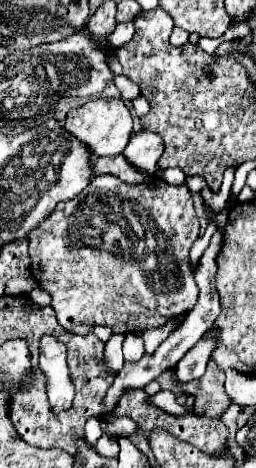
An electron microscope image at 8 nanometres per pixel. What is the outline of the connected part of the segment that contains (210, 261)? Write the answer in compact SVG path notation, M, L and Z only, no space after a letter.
M216 231L210 239L210 245L208 249L204 251L202 259L200 259L200 265L196 269L196 283L198 283L198 289L200 289L200 295L198 295L198 303L190 309L190 313L186 315L184 323L174 331L170 333L170 337L166 341L160 343L160 347L148 355L144 353L144 357L140 361L134 361L134 363L124 363L124 367L120 369L120 373L116 375L112 387L108 389L106 393L106 411L112 411L114 405L118 403L118 393L122 393L122 389L128 389L128 387L146 387L150 381L154 381L158 375L162 375L164 371L170 371L170 369L176 369L178 361L202 339L202 335L214 325L218 313L220 313L220 301L218 301L218 293L214 289L214 273L216 273L216 255L218 255L218 249L222 247L222 233Z

